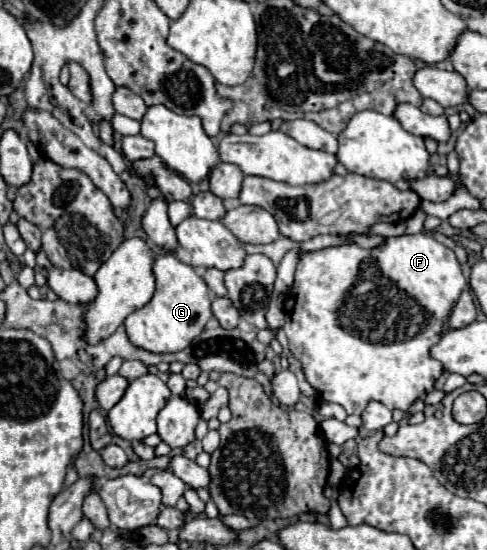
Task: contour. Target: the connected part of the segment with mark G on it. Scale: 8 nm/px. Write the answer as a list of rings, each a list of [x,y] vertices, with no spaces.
[[[175,254],[159,256],[155,260],[153,272],[157,278],[157,290],[149,304],[125,318],[127,336],[135,346],[155,354],[179,352],[187,348],[189,342],[203,332],[205,324],[213,316],[209,288],[205,280],[195,272],[195,268],[191,264],[181,262]]]

